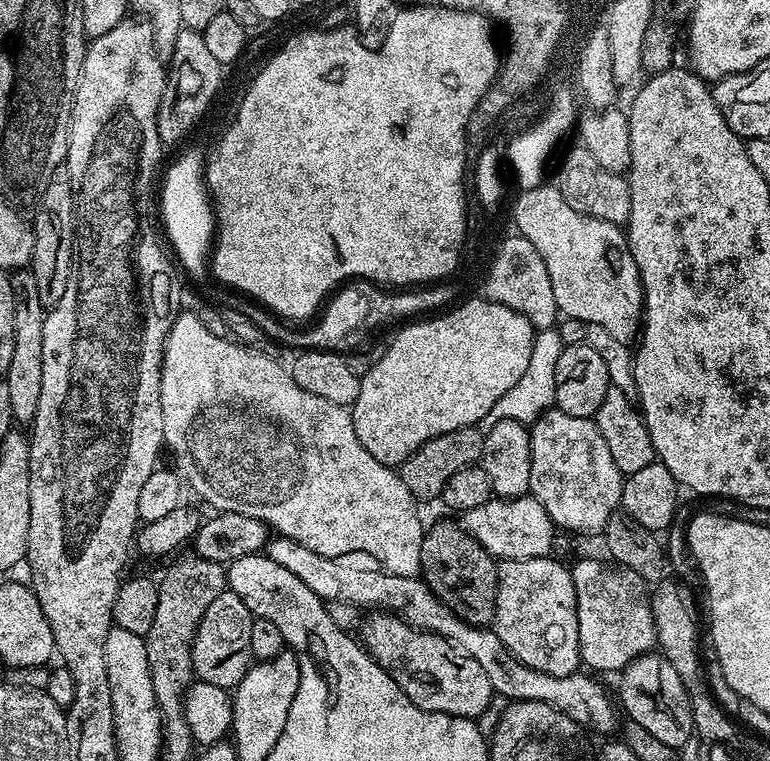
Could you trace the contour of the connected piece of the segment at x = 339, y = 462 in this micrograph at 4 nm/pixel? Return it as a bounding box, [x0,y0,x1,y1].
[160,312,426,576]

